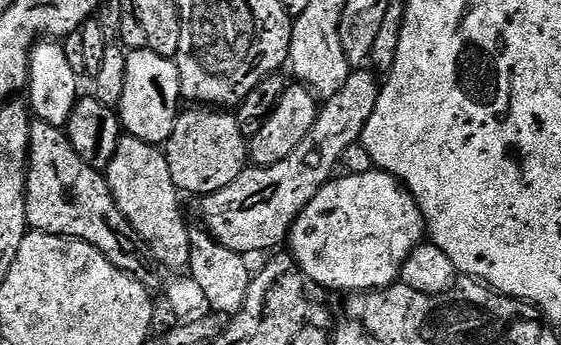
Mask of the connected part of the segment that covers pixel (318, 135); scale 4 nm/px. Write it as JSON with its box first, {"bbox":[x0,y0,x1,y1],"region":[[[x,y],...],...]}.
{"bbox":[197,70,380,257],"region":[[[351,70],[348,81],[340,85],[331,99],[325,100],[312,129],[284,161],[267,167],[247,166],[230,185],[197,200],[201,226],[217,243],[243,257],[250,257],[253,251],[273,252],[278,249],[273,247],[281,243],[283,246],[298,214],[330,181],[349,145],[361,140],[368,118],[376,109],[379,90],[380,79],[373,70]]]}

